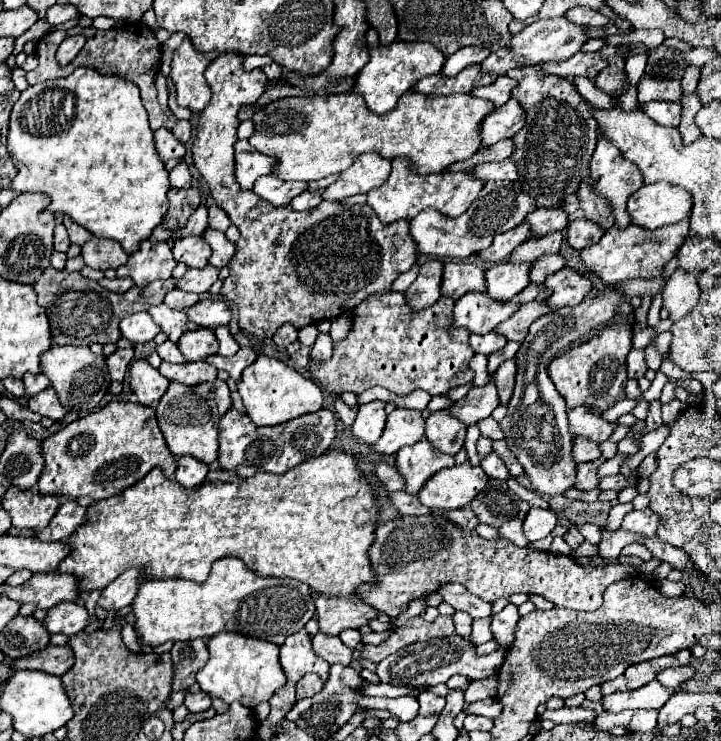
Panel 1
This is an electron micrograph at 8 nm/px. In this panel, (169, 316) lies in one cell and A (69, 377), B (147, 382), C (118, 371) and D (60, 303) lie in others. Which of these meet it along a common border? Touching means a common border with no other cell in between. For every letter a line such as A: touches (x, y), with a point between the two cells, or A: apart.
A: apart
B: apart
C: apart
D: touches (154, 305)

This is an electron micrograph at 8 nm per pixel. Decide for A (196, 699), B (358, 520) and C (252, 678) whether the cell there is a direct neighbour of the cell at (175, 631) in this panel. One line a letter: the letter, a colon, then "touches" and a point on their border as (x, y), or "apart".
A: apart
B: touches (249, 569)
C: touches (245, 635)

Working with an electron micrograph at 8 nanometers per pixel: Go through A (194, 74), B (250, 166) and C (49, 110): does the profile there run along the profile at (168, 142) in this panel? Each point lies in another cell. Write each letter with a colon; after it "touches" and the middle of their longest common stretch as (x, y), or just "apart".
A: apart
B: apart
C: touches (155, 148)

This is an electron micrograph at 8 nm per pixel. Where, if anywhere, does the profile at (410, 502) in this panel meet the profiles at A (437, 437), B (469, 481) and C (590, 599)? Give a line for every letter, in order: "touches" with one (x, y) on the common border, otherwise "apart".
A: apart
B: touches (423, 503)
C: touches (416, 515)

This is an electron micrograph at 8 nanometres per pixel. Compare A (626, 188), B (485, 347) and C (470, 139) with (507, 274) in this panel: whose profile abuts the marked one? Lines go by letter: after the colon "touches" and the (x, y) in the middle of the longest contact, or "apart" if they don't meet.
A: apart
B: apart
C: apart

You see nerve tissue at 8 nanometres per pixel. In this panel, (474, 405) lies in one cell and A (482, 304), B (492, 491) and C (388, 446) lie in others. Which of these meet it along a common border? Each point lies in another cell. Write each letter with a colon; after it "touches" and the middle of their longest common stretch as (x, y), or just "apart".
A: apart
B: apart
C: apart

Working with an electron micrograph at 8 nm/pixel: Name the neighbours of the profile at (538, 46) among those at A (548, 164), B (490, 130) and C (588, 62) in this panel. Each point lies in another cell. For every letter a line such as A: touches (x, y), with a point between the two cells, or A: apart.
A: touches (523, 65)
B: apart
C: touches (560, 60)

